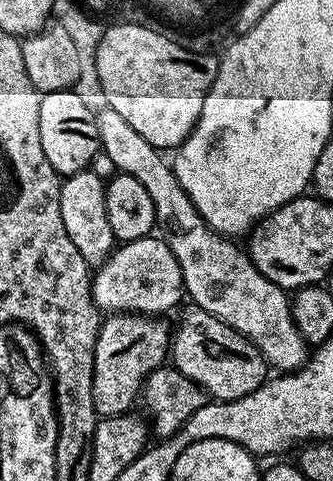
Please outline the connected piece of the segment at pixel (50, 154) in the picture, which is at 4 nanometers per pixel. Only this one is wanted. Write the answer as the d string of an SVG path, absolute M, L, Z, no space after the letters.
M75 89L49 91L39 101L41 149L45 149L45 158L60 177L88 170L93 159L101 151L93 111L87 108L86 101L77 92Z

